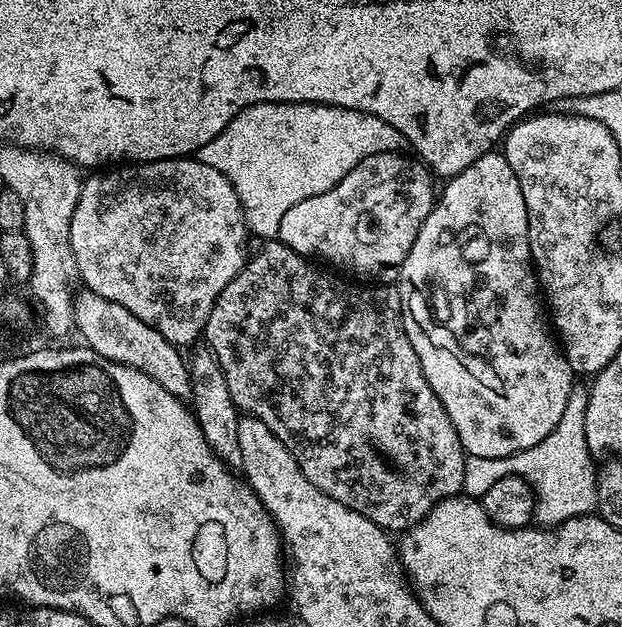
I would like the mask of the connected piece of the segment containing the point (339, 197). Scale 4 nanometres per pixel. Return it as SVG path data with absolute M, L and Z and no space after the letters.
M407 154L368 156L328 192L308 196L308 200L288 208L284 220L280 220L277 241L297 254L323 258L318 260L331 262L326 263L331 267L343 266L359 274L359 279L374 284L397 283L404 260L408 260L412 244L436 201L435 179L429 169Z

